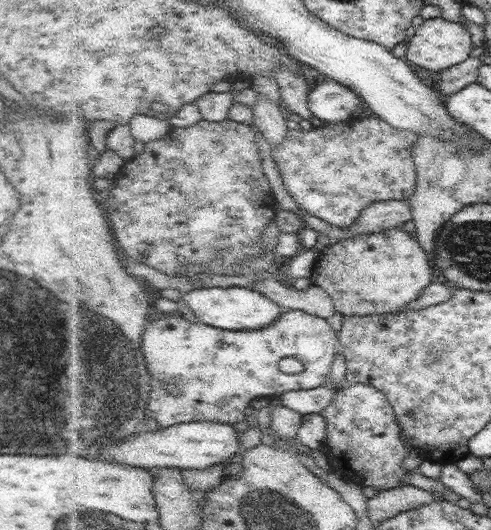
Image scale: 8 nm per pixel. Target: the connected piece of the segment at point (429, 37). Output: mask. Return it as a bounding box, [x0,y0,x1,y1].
[408,17,474,72]

